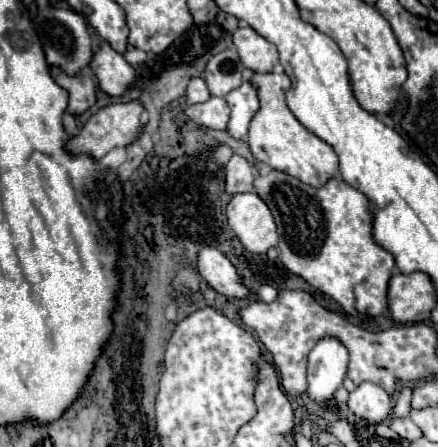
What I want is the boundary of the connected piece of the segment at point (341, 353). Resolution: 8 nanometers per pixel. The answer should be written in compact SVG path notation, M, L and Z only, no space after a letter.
M324 337L308 355L308 395L328 403L348 371L348 349L336 337Z

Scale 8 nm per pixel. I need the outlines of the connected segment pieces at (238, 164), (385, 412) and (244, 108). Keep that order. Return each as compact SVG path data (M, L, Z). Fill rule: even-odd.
M232 155L232 159L226 165L226 191L228 193L244 193L254 189L254 169L252 163L242 155Z
M360 383L356 391L350 393L348 407L350 411L354 411L356 417L364 417L368 421L380 423L390 415L392 399L380 385Z
M250 73L244 77L244 81L238 89L234 89L232 93L226 95L226 101L232 109L232 117L230 117L230 123L228 123L230 135L234 135L238 139L246 139L248 125L250 125L252 117L256 115L258 107L260 107L258 87L252 83Z

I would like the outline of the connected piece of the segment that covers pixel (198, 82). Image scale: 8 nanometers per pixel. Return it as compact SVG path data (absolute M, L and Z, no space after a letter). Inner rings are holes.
M196 77L196 79L192 79L188 83L186 99L188 99L188 105L192 105L192 103L204 103L204 101L210 99L210 91L208 91L206 83L200 77Z

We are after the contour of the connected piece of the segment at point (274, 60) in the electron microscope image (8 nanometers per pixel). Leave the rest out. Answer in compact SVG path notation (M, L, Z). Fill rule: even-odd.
M240 27L234 33L234 45L240 61L254 73L272 73L278 65L278 49L266 37L258 35L252 27Z

